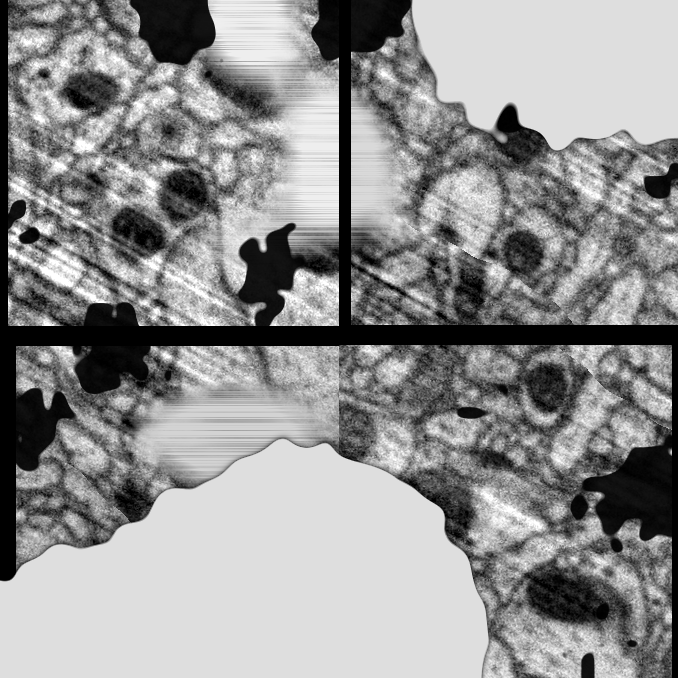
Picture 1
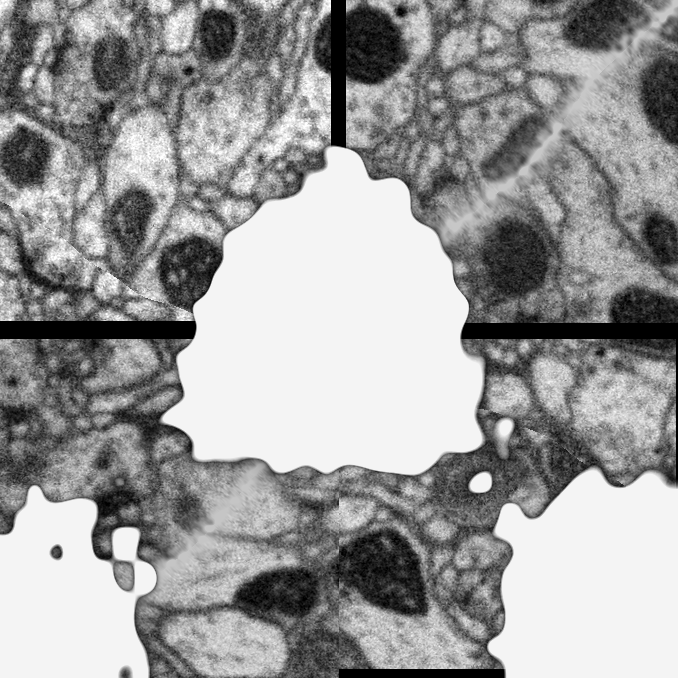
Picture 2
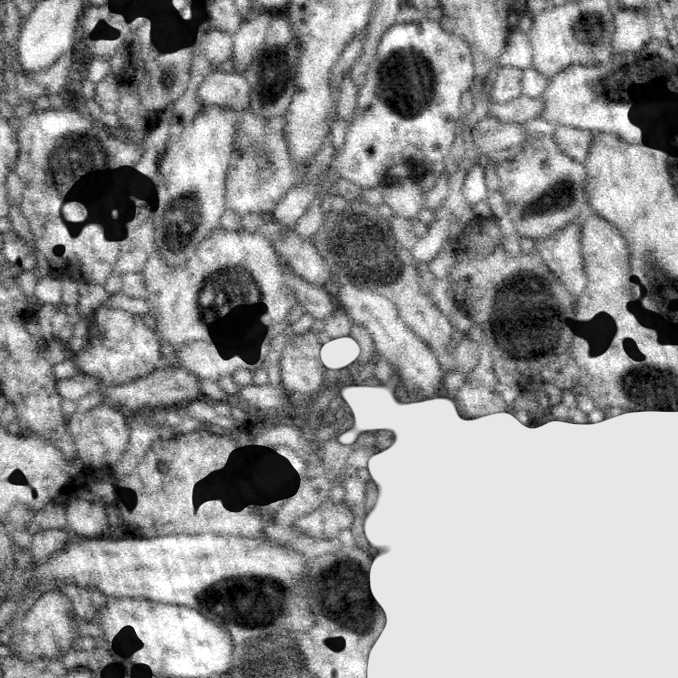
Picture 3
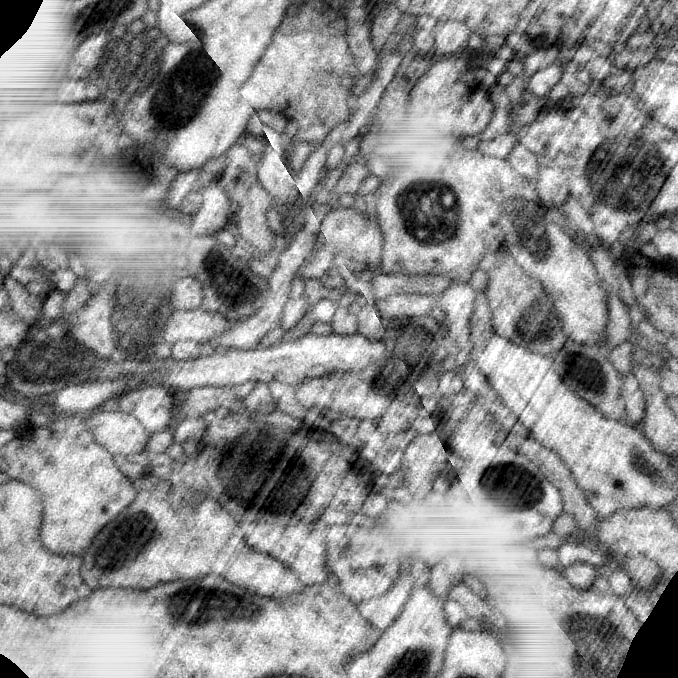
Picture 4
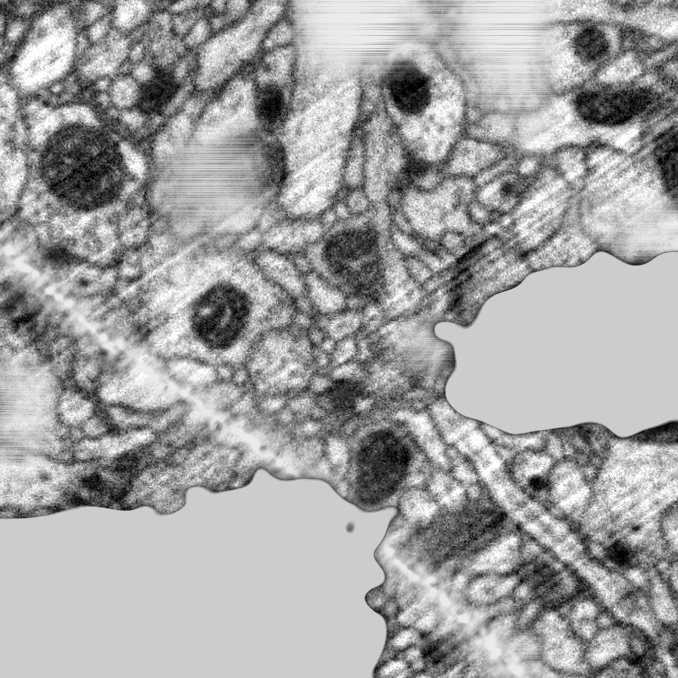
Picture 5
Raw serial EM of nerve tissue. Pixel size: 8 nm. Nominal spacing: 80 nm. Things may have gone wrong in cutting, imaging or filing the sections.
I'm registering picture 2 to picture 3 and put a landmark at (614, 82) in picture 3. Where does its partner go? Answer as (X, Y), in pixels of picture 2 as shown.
(570, 30)

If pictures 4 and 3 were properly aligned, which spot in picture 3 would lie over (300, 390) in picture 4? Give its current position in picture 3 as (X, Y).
(437, 339)

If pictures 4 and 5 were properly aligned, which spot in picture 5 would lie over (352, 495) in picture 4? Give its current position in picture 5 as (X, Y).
(491, 248)

